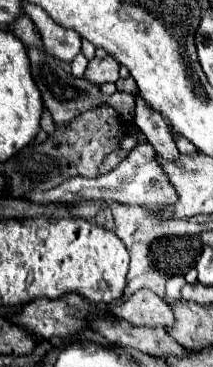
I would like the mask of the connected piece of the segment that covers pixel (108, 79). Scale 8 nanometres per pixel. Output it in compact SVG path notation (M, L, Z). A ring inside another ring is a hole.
M110 55L104 57L104 59L94 57L94 59L88 63L88 67L86 67L86 71L84 71L82 77L84 77L86 81L94 83L94 85L116 83L116 73L118 73L118 69L120 69L120 65L118 65Z

